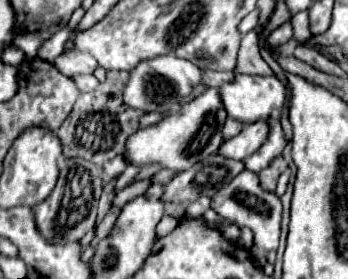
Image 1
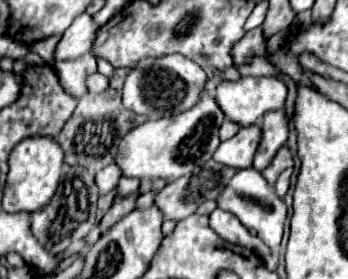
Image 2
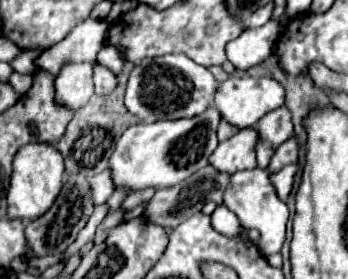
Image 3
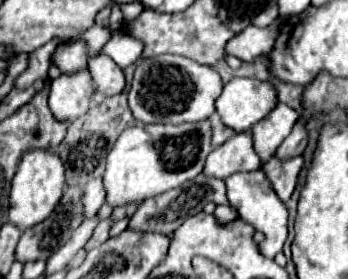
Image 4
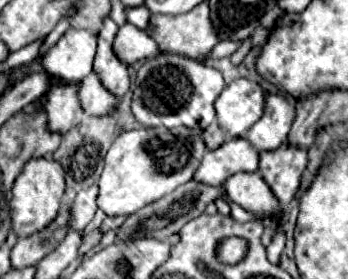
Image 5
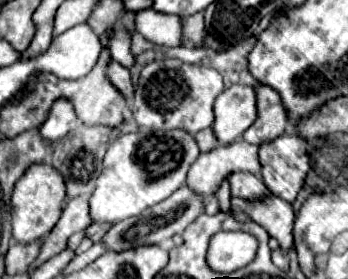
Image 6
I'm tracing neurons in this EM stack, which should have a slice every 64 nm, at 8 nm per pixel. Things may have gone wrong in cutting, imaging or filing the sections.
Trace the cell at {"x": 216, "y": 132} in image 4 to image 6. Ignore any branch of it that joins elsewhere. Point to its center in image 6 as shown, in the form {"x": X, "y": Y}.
{"x": 206, "y": 140}

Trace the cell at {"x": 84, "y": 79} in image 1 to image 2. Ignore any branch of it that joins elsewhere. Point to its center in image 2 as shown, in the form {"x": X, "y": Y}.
{"x": 97, "y": 83}

